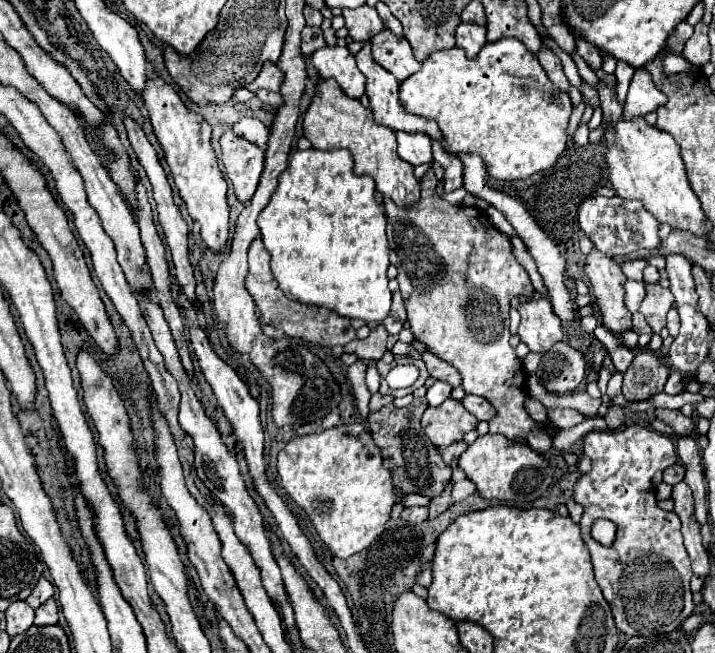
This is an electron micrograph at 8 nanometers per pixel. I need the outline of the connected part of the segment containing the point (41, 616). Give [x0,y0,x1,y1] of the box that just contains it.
[35,598,59,624]

